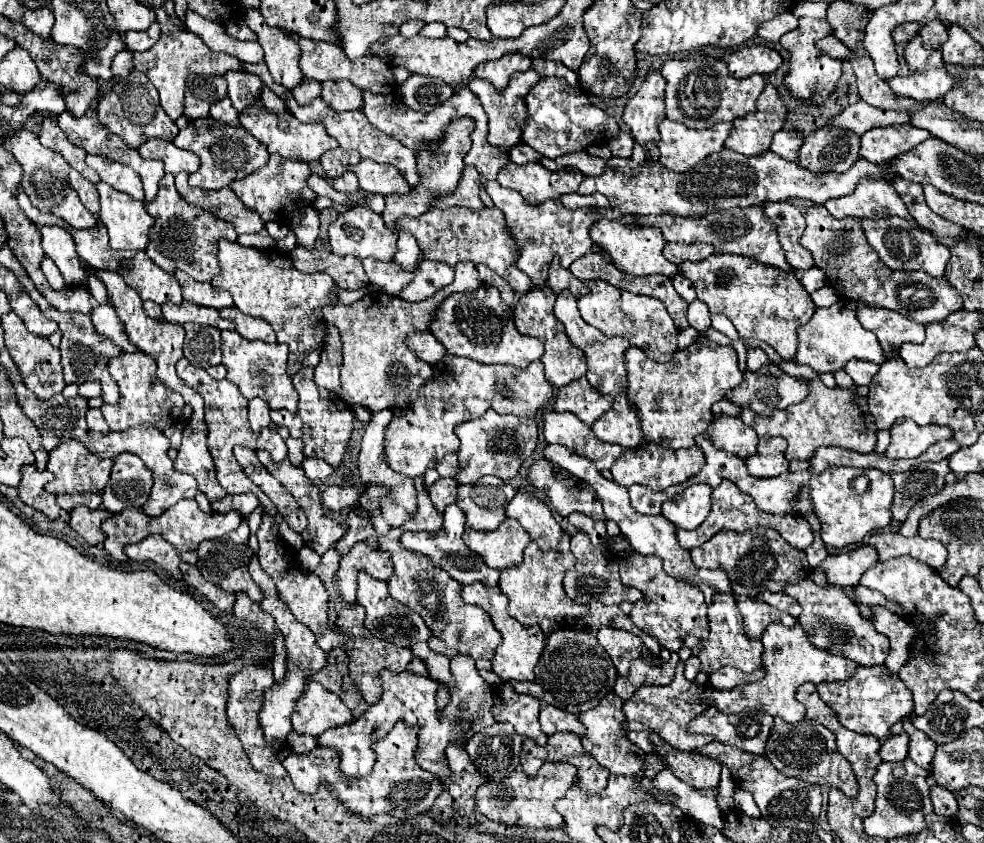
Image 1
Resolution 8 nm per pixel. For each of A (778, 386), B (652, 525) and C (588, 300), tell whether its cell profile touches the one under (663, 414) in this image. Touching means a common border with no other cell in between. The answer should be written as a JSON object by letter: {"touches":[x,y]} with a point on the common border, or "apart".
{"A":{"touches":[733,387]},"B":"apart","C":{"touches":[650,357]}}

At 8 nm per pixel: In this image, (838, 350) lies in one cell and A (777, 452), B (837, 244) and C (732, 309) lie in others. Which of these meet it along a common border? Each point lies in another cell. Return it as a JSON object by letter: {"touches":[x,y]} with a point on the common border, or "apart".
{"A":"apart","B":{"touches":[848,298]},"C":{"touches":[797,332]}}

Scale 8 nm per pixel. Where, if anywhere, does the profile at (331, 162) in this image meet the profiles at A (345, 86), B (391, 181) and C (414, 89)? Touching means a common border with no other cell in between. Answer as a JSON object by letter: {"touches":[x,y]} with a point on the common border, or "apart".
{"A":"apart","B":{"touches":[354,165]},"C":"apart"}

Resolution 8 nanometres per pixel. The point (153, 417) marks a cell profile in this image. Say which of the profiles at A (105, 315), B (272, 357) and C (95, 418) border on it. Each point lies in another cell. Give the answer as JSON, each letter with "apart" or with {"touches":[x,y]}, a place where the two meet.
{"A":{"touches":[130,352]},"B":"apart","C":{"touches":[105,419]}}

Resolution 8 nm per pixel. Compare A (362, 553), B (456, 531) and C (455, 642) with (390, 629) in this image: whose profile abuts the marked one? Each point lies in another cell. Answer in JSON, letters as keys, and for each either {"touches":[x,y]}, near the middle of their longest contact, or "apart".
{"A":{"touches":[369,575]},"B":"apart","C":{"touches":[409,607]}}

